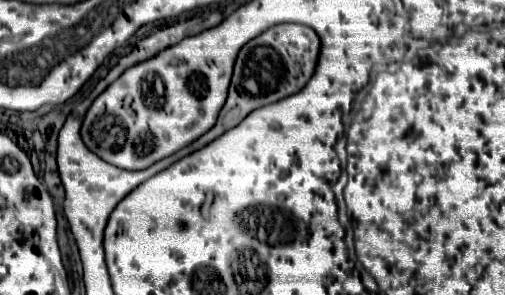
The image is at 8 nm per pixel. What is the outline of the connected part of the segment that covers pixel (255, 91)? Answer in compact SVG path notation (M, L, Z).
M296 23L274 25L256 39L252 39L252 45L248 45L248 61L246 47L242 47L234 65L228 101L220 111L218 123L214 125L214 139L220 137L224 131L236 127L250 111L298 93L310 81L314 67L318 63L318 55L320 39L316 31Z

